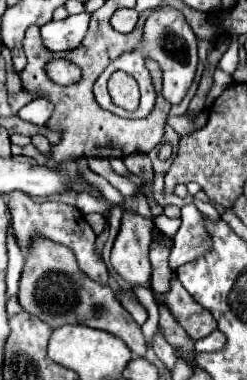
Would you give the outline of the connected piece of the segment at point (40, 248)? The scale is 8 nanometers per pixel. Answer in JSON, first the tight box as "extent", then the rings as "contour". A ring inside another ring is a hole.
{"extent":[17,237,145,357],"contour":[[[39,237],[31,241],[31,247],[25,249],[25,267],[21,273],[17,299],[23,311],[43,319],[53,329],[61,325],[87,325],[93,329],[103,329],[123,339],[123,343],[133,351],[135,357],[145,355],[145,339],[141,327],[125,311],[111,287],[87,279],[87,275],[79,271],[73,251],[55,241]]]}

